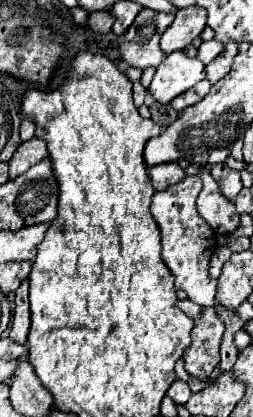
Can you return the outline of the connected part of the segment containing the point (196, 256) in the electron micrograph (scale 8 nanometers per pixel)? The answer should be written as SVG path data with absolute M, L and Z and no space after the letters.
M186 177L184 181L168 187L166 191L154 193L152 197L152 215L154 221L160 227L160 241L162 241L162 259L166 267L172 271L176 277L176 289L184 289L188 293L188 299L214 307L218 305L216 301L216 281L208 273L208 263L210 257L216 249L216 237L212 227L198 215L196 209L196 197L200 195L200 177Z

